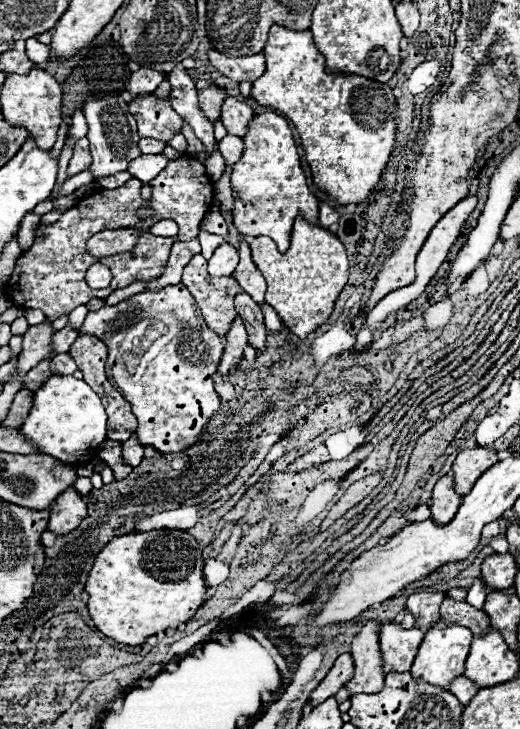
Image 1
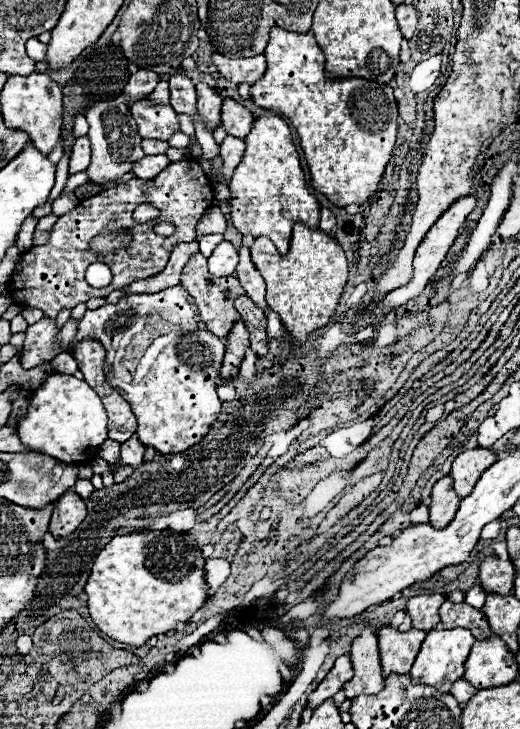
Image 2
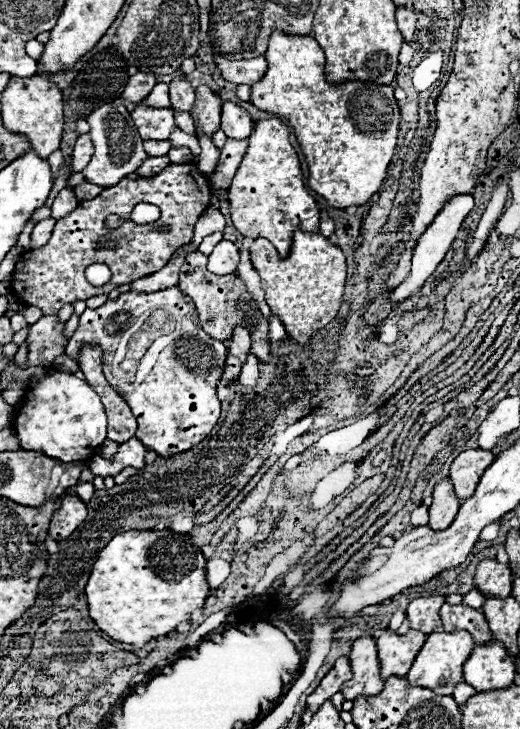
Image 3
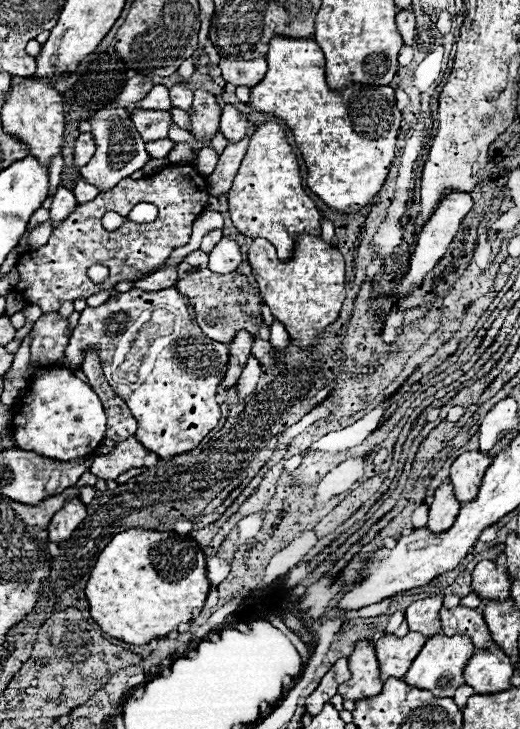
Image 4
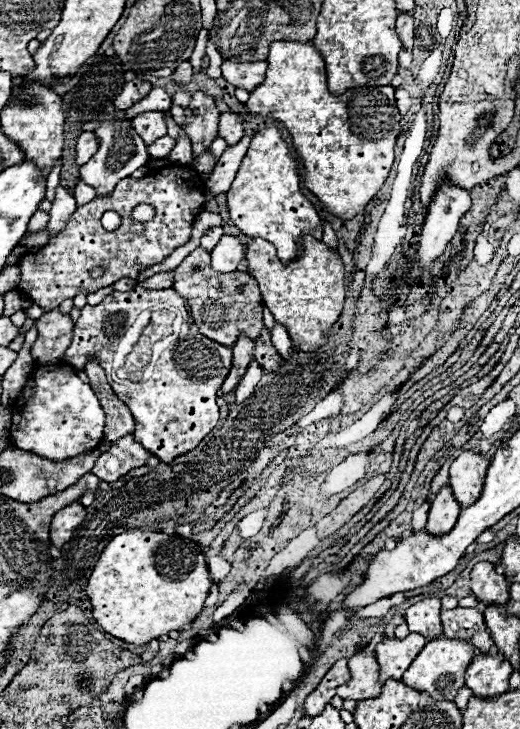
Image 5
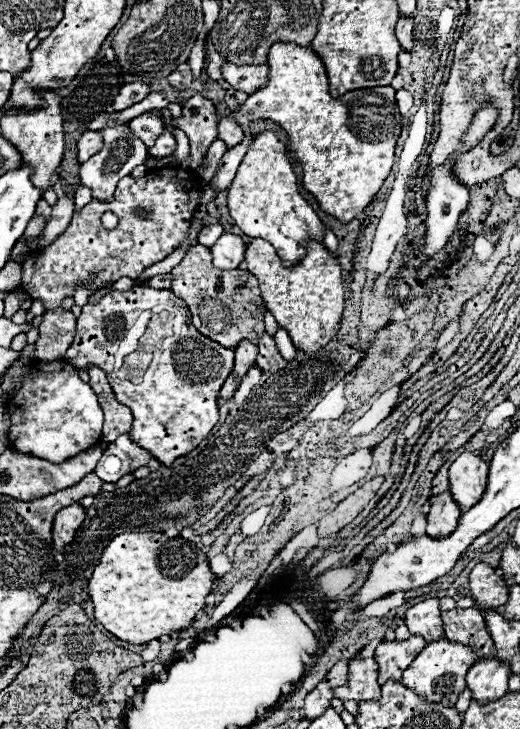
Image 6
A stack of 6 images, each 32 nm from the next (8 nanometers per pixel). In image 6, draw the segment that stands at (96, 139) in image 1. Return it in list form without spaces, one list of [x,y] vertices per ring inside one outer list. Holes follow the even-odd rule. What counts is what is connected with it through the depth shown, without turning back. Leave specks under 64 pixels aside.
[[[122,124],[122,126],[116,126],[116,128],[104,128],[102,134],[104,134],[104,148],[80,166],[80,184],[92,190],[94,200],[110,202],[114,198],[114,190],[116,190],[118,180],[122,176],[130,174],[138,164],[144,162],[148,148],[142,144],[142,140],[138,140],[130,132],[128,124]]]

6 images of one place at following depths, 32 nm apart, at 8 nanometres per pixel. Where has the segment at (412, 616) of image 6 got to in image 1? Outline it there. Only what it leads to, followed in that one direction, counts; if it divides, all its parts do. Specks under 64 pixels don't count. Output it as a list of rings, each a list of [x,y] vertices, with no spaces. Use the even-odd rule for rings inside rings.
[[[420,592],[412,594],[406,602],[406,610],[414,616],[414,626],[420,630],[428,630],[434,622],[440,620],[438,608],[446,598],[444,592]]]

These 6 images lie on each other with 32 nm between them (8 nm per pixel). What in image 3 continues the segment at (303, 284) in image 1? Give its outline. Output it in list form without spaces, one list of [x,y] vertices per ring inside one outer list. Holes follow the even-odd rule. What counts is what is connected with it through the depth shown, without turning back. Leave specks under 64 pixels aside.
[[[296,230],[288,258],[278,258],[276,248],[266,238],[256,238],[250,246],[250,262],[260,274],[266,304],[300,346],[310,344],[312,334],[326,328],[336,318],[344,296],[346,260],[342,250],[322,234]]]

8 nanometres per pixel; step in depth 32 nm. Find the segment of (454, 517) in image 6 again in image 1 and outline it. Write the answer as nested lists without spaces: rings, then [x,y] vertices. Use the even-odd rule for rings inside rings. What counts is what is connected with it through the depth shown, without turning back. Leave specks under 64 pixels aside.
[[[452,474],[442,476],[432,492],[430,498],[430,512],[432,512],[432,520],[438,526],[448,524],[454,518],[454,512],[458,510],[458,504],[462,502],[462,496],[454,492],[454,478]]]

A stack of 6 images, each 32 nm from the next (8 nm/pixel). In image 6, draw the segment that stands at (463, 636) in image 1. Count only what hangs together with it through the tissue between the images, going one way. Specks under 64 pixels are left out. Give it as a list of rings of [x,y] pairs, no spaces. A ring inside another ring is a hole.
[[[446,638],[436,640],[426,644],[426,648],[414,658],[414,662],[406,668],[402,674],[402,684],[416,692],[420,698],[434,702],[434,704],[444,704],[444,706],[454,706],[458,700],[458,694],[466,688],[466,672],[470,670],[470,664],[476,662],[474,652],[458,642],[448,642]]]

